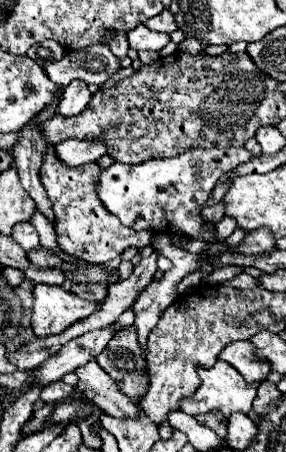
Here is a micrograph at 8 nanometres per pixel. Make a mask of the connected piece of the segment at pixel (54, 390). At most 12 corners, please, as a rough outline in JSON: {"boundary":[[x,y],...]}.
{"boundary":[[52,382],[42,388],[42,402],[56,402],[68,396],[74,388]]}

